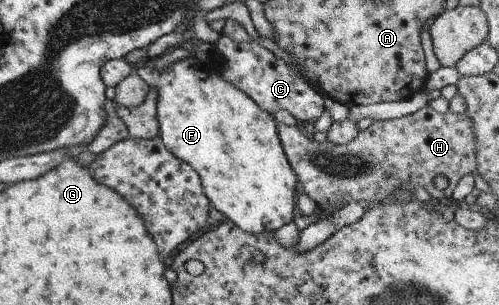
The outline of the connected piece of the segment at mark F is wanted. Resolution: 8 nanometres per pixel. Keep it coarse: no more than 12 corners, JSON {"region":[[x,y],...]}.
{"region":[[193,56],[136,74],[158,138],[241,231],[293,221],[276,123]]}

